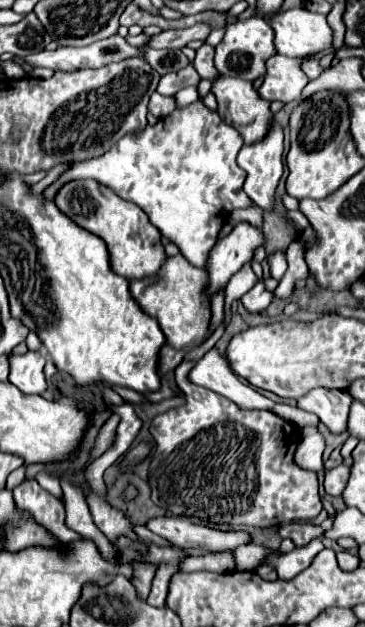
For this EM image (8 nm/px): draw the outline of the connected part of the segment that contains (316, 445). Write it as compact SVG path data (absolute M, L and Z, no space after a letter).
M305 427L301 433L301 443L299 443L297 453L295 453L297 465L303 465L303 469L321 471L323 469L323 461L321 461L323 449L325 449L325 443L323 443L319 429L317 427Z

